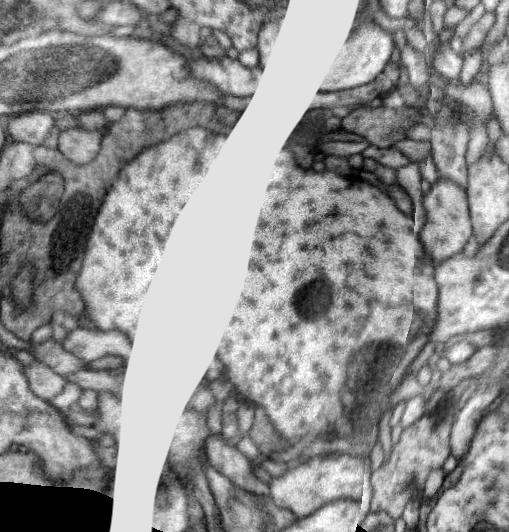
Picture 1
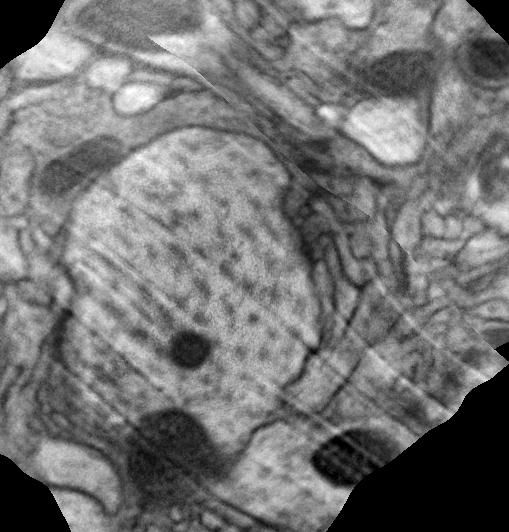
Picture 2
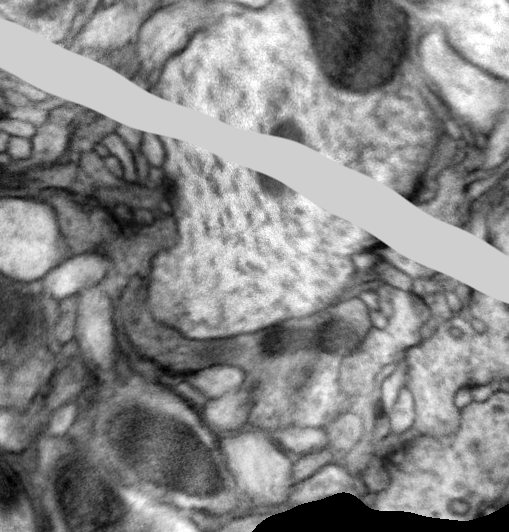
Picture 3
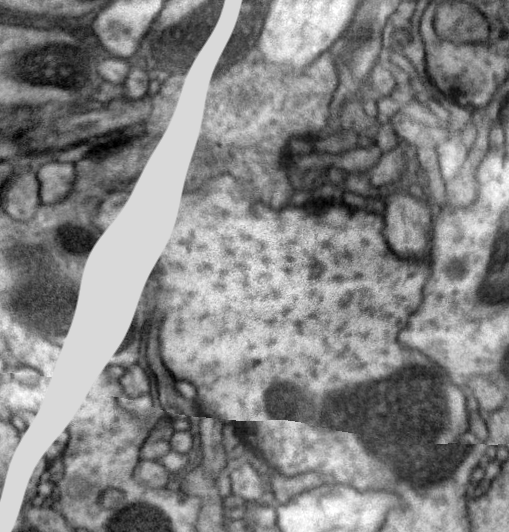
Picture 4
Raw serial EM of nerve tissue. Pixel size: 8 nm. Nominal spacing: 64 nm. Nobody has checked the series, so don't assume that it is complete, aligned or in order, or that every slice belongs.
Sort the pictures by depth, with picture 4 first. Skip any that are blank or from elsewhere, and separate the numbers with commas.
4, 3, 2, 1

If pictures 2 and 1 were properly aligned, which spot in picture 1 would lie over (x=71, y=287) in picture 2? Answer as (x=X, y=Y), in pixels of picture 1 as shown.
(x=127, y=337)

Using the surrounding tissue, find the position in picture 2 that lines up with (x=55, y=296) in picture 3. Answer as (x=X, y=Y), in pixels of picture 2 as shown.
(x=328, y=103)

